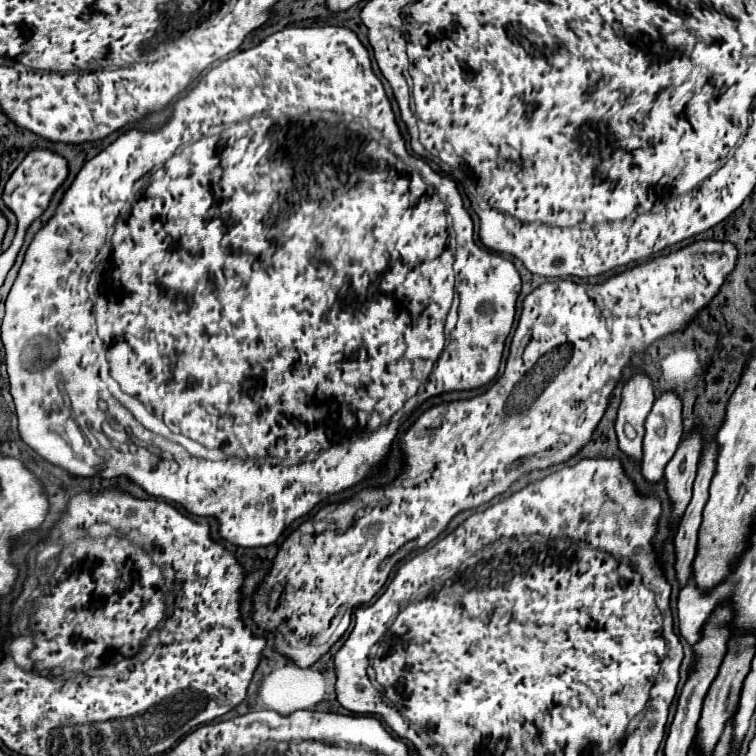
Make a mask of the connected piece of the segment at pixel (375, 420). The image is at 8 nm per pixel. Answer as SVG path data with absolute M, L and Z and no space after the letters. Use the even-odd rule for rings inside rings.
M334 25L286 27L278 33L272 33L256 47L240 51L224 59L222 65L212 67L202 81L174 105L174 115L166 127L158 131L122 133L102 153L84 164L65 192L62 207L58 205L56 215L34 235L20 273L6 299L2 343L6 341L6 369L22 441L46 461L64 467L72 475L102 475L106 479L128 475L130 479L140 481L140 487L144 487L144 491L156 499L176 501L194 515L214 515L220 521L220 535L240 547L274 545L276 539L296 519L308 515L318 503L380 475L384 469L384 459L392 451L392 445L398 437L400 425L422 403L442 393L484 387L498 375L504 341L514 325L512 313L516 315L516 301L522 291L522 279L514 263L478 247L474 241L472 219L464 208L454 179L432 170L421 158L414 158L400 135L384 85L372 71L368 49L360 43L354 31ZM108 225L116 225L116 235L112 235L114 253L128 253L128 257L118 259L118 287L124 289L126 301L98 305L88 299L86 283L96 268L94 257L106 239L110 229ZM450 245L455 247L454 255ZM454 270L458 275L460 293L458 325L450 333L448 345L444 345L444 323L455 294ZM111 375L120 383L120 387ZM100 400L107 404L107 411L100 409ZM108 415L114 415L121 425L135 423L137 434L134 436L143 444L168 445L178 469L172 471L170 461L158 459L143 446L138 446L136 453L128 449L128 443L118 447L112 445L110 449L102 448L92 433L102 431L102 424Z

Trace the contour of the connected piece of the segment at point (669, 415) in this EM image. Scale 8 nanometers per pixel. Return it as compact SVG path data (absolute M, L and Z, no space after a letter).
M676 391L662 393L646 417L644 435L644 455L642 455L642 475L648 481L660 481L664 475L666 461L672 459L680 437L684 433L682 425L682 399Z

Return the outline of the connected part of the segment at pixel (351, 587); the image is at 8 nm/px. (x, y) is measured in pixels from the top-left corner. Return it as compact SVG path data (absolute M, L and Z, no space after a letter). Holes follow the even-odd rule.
M696 241L676 253L626 269L600 285L548 281L536 287L524 299L524 309L512 337L504 375L486 393L474 399L444 403L428 409L402 437L406 471L392 485L364 489L350 499L348 505L326 505L312 521L306 521L298 531L294 531L280 547L272 571L262 583L260 597L254 605L256 623L266 629L274 629L288 621L296 635L304 641L302 649L314 651L314 659L310 659L310 663L300 661L298 665L312 665L344 635L350 625L352 607L368 603L386 583L392 565L404 559L412 549L424 547L436 539L456 513L488 503L494 495L504 493L522 473L560 463L588 443L592 431L604 415L612 389L616 387L622 369L630 363L632 355L646 349L658 337L674 333L692 321L696 313L718 293L726 275L734 269L734 263L734 245ZM574 331L584 331L584 339ZM518 389L526 397L518 397ZM276 591L282 593L280 607L272 609L270 601ZM332 619L336 619L336 625L332 627L332 635L326 639L324 635L330 631L328 625Z

